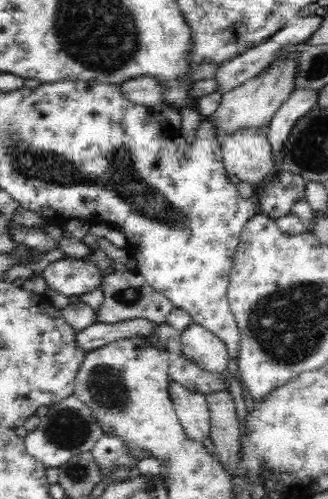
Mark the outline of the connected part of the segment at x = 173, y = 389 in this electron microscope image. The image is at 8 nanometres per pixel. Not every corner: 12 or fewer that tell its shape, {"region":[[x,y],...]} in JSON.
{"region":[[168,385],[187,437],[210,438],[206,395]]}

